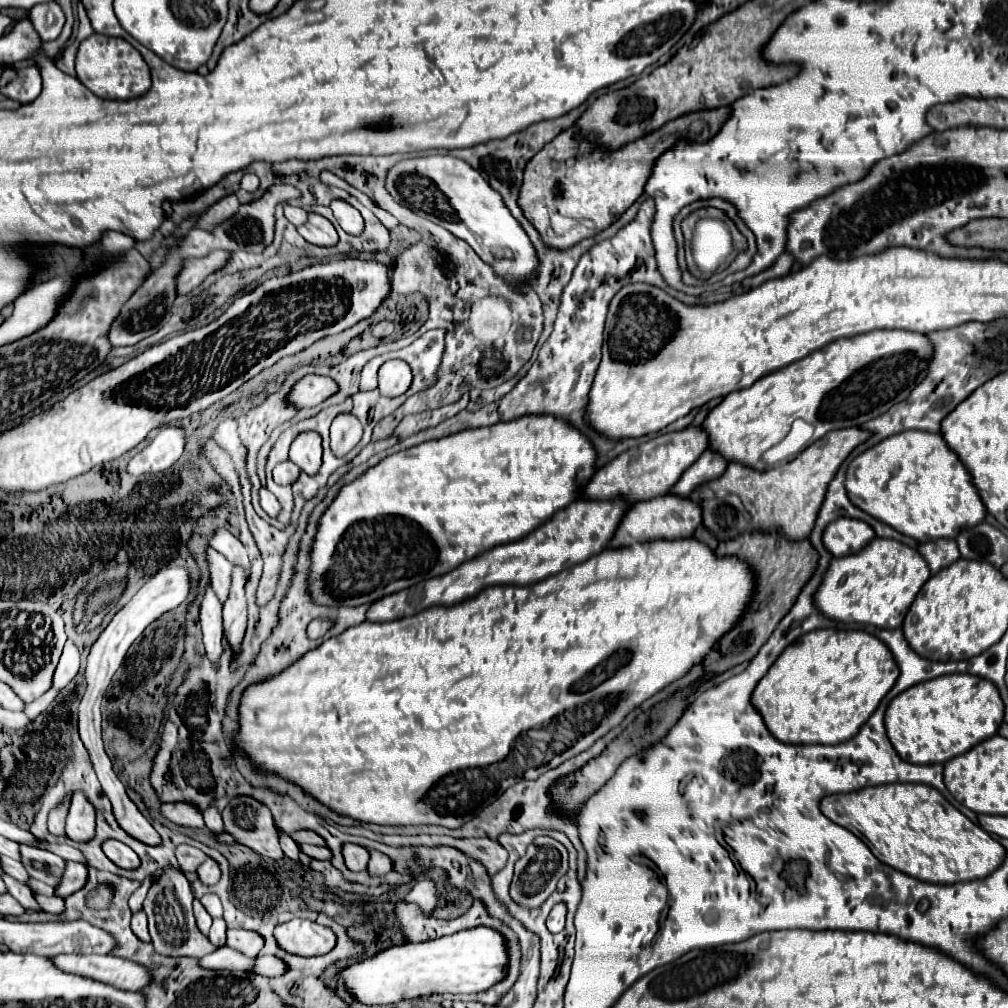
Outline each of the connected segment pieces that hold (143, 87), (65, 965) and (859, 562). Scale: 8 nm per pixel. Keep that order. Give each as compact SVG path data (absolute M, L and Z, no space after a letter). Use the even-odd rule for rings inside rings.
M93 33L91 37L87 37L77 53L77 79L97 97L103 99L119 99L119 101L127 101L127 99L135 99L145 95L145 91L151 89L151 75L149 75L149 67L143 61L141 53L127 43L125 39L119 37L103 37Z
M57 955L53 957L53 963L63 971L91 977L117 989L141 991L151 983L147 967L139 967L139 963L115 955Z
M875 537L859 553L831 559L831 567L815 593L815 605L825 617L835 619L839 623L865 623L865 625L875 625L881 629L897 629L903 625L903 619L905 619L911 603L915 601L915 595L921 591L923 583L929 577L931 577L931 571L929 571L925 559L919 555L919 551L915 551L903 543L897 543L893 539Z

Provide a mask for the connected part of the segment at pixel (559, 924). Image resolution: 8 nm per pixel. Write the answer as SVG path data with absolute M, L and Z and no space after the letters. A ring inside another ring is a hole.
M557 903L557 905L551 909L549 917L547 917L547 929L549 929L551 933L559 933L559 931L565 927L565 915L567 915L565 903Z

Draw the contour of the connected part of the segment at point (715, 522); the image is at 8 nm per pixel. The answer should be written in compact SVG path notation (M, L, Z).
M847 427L843 431L831 431L831 435L823 435L823 439L817 439L813 445L803 449L795 459L789 463L783 463L779 467L773 467L769 471L755 471L751 467L745 467L741 463L729 463L727 471L703 485L699 485L691 499L699 501L703 507L703 523L711 533L715 533L719 539L725 537L727 529L727 517L731 509L735 507L731 497L739 495L743 509L751 515L751 529L767 531L771 527L781 527L785 537L789 539L805 539L811 533L811 527L815 525L819 507L823 505L823 499L827 495L829 481L835 477L839 465L847 459L847 455L867 441L873 433L859 429L859 427Z

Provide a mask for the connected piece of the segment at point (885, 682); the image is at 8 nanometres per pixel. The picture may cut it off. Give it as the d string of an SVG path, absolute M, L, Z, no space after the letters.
M819 629L801 635L781 653L781 657L771 665L767 675L755 687L751 701L755 707L759 707L759 713L763 715L767 729L779 741L837 745L857 735L859 727L875 713L877 705L895 685L897 677L899 677L899 667L895 663L893 653L875 635L865 631Z

